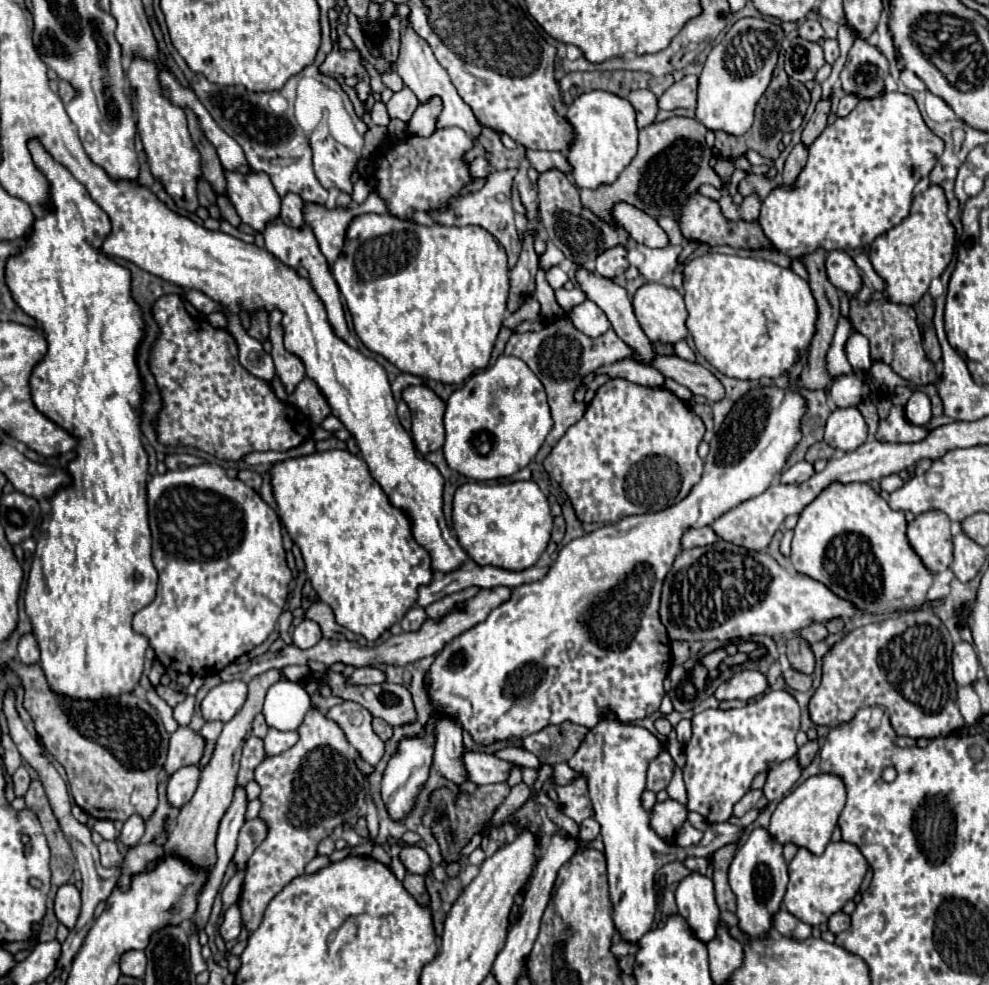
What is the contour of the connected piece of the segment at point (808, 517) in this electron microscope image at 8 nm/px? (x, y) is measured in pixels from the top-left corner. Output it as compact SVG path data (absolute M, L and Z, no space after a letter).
M831 482L799 514L791 564L797 572L823 582L837 596L851 600L863 614L889 614L921 606L933 584L933 574L909 546L905 528L905 514L891 510L869 484Z

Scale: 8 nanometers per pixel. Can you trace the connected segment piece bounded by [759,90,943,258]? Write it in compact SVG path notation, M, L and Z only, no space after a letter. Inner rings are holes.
M883 92L879 98L863 98L859 100L859 104L843 118L837 118L833 124L829 124L821 134L819 138L815 138L815 142L809 146L809 158L807 158L807 164L803 166L803 170L799 172L797 180L787 186L787 184L781 184L777 188L773 188L769 192L769 196L763 200L761 204L761 216L759 216L759 224L763 226L767 238L773 242L773 246L789 256L789 258L797 258L797 256L803 256L803 254L813 254L815 250L823 248L827 252L831 250L857 250L857 248L863 248L867 244L871 244L879 234L895 228L899 222L903 222L903 218L907 218L909 214L909 206L911 206L911 200L913 200L913 188L915 184L923 178L923 176L929 176L929 172L933 170L935 162L939 160L939 154L943 154L943 140L939 136L935 136L927 124L923 122L921 114L919 114L919 108L915 104L915 100L907 94L901 94L901 92Z

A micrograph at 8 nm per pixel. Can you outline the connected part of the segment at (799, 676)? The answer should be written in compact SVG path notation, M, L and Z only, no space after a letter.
M791 666L783 670L783 678L787 680L787 684L789 684L793 690L799 690L799 692L809 690L811 684L813 684L813 676L803 674L803 672L797 672L797 670L793 670Z

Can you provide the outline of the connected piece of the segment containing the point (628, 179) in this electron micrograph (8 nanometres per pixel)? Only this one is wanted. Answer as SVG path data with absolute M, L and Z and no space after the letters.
M673 116L641 128L639 152L623 170L623 174L619 174L611 186L599 186L599 190L581 190L581 202L605 222L615 224L611 218L611 208L617 202L629 202L657 218L673 214L675 208L679 208L689 194L697 192L697 188L705 182L721 188L721 178L709 166L711 150L705 144L705 132L707 128L699 120L685 116Z

